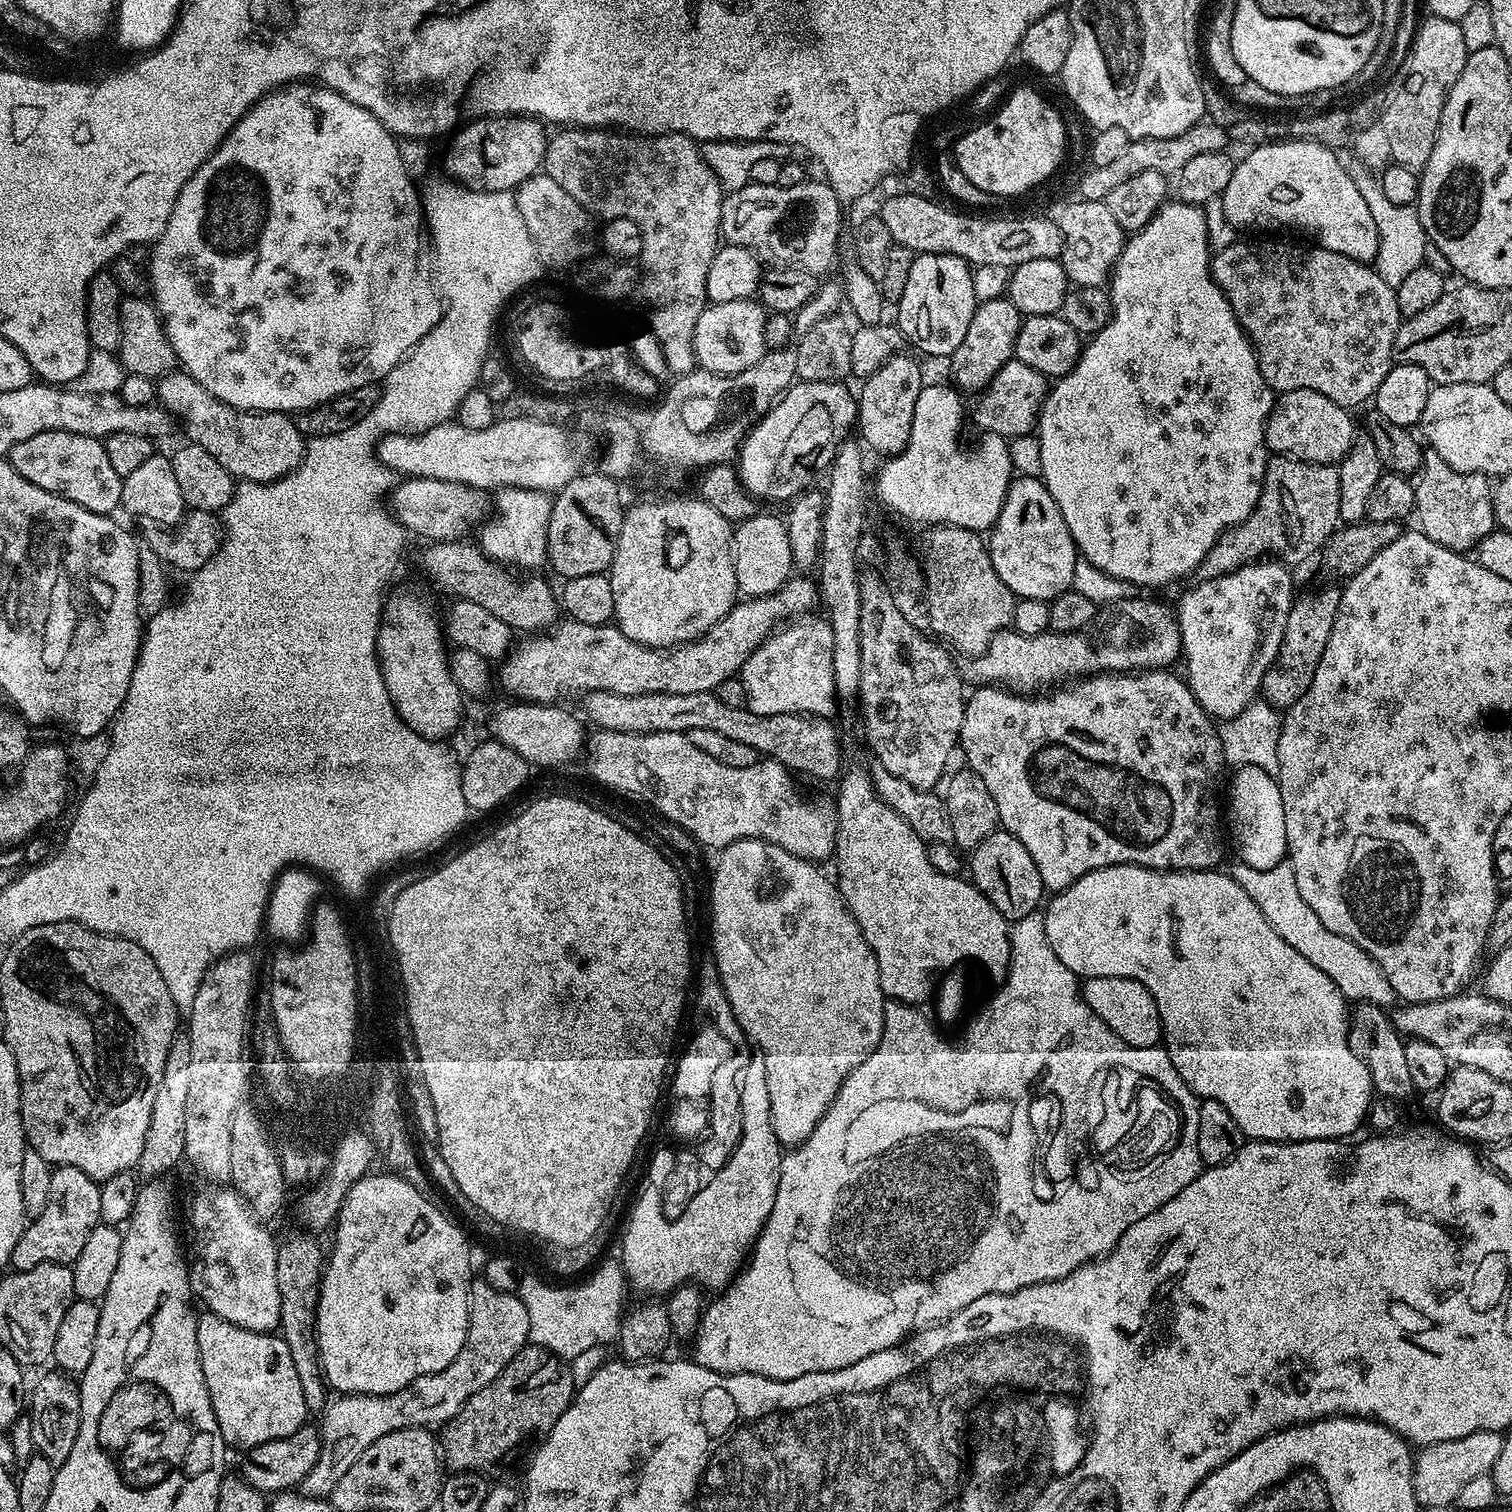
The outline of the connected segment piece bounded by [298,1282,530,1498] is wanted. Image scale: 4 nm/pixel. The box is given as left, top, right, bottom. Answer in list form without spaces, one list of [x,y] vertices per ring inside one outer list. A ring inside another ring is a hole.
[[[483,1282],[473,1283],[468,1297],[468,1333],[462,1350],[458,1350],[458,1358],[454,1358],[450,1366],[428,1376],[417,1376],[402,1390],[385,1396],[367,1396],[358,1392],[336,1398],[340,1400],[333,1399],[323,1413],[324,1421],[318,1424],[318,1462],[314,1462],[314,1470],[310,1470],[298,1485],[299,1491],[305,1496],[331,1497],[334,1486],[338,1486],[338,1478],[342,1478],[342,1474],[346,1474],[346,1470],[350,1470],[378,1438],[394,1430],[431,1429],[436,1426],[432,1424],[443,1426],[453,1420],[468,1400],[498,1379],[505,1366],[525,1348],[529,1343],[529,1330],[530,1314],[526,1314],[526,1306],[519,1295],[499,1292]]]

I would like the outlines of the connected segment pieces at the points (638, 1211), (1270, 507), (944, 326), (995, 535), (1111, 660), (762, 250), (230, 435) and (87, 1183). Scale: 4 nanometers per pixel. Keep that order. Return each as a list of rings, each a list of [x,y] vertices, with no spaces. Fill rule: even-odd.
[[[742,1076],[742,1105],[746,1112],[744,1118],[748,1122],[748,1132],[756,1136],[756,1142],[750,1142],[736,1151],[736,1160],[732,1160],[732,1164],[728,1164],[728,1168],[724,1168],[724,1172],[712,1180],[712,1188],[708,1188],[708,1192],[700,1192],[700,1196],[696,1196],[696,1204],[688,1208],[688,1216],[684,1216],[680,1224],[664,1224],[664,1216],[660,1216],[660,1204],[656,1203],[656,1192],[648,1192],[643,1199],[636,1196],[631,1201],[632,1209],[624,1224],[624,1237],[620,1240],[618,1253],[627,1283],[631,1287],[633,1284],[640,1292],[661,1294],[667,1294],[681,1284],[691,1283],[704,1290],[723,1290],[732,1283],[749,1259],[753,1244],[770,1218],[770,1210],[774,1210],[774,1198],[778,1194],[780,1181],[782,1146],[774,1134],[774,1122],[768,1112],[766,1076]]]
[[[1273,455],[1264,474],[1264,485],[1260,487],[1260,501],[1256,503],[1256,508],[1243,524],[1231,529],[1227,538],[1221,539],[1208,551],[1207,558],[1200,563],[1198,569],[1199,579],[1213,580],[1238,570],[1243,564],[1251,564],[1261,558],[1275,558],[1288,566],[1300,564],[1311,556],[1313,559],[1317,555],[1318,545],[1327,544],[1340,523],[1338,467],[1331,464],[1304,463],[1289,455]]]
[[[922,252],[910,266],[910,278],[906,278],[906,290],[902,290],[898,305],[900,313],[895,323],[905,341],[913,344],[918,351],[928,356],[948,358],[954,350],[958,350],[958,346],[962,346],[962,338],[966,338],[977,303],[972,268],[968,261],[954,254]]]
[[[1023,475],[1013,479],[1005,491],[1004,505],[990,529],[986,543],[994,562],[994,570],[998,570],[998,578],[1002,578],[1002,582],[1006,582],[1009,590],[1019,599],[1051,602],[1073,587],[1078,549],[1066,526],[1066,518],[1062,518],[1062,510],[1058,510],[1058,502],[1054,502],[1043,479]]]
[[[1120,600],[1117,604],[1112,604],[1108,609],[1099,613],[1098,619],[1095,621],[1096,628],[1093,626],[1085,627],[1083,630],[1073,630],[1071,632],[1053,632],[1051,630],[1038,634],[1037,636],[1023,636],[1018,634],[1015,630],[1005,630],[999,632],[994,636],[990,643],[988,643],[988,649],[978,657],[975,657],[971,661],[972,664],[968,668],[968,672],[977,681],[975,682],[980,686],[999,686],[1004,690],[1011,690],[1017,694],[1036,694],[1039,688],[1048,688],[1051,684],[1056,684],[1059,680],[1068,680],[1071,676],[1075,678],[1091,678],[1101,674],[1139,674],[1141,672],[1147,672],[1149,670],[1164,670],[1172,664],[1181,659],[1182,649],[1180,646],[1180,628],[1176,624],[1176,617],[1171,607],[1167,608],[1164,604],[1159,604],[1156,600]]]
[[[749,182],[745,188],[727,193],[722,206],[721,237],[728,244],[749,248],[761,261],[773,260],[771,263],[776,266],[801,268],[803,272],[813,274],[826,271],[836,256],[836,243],[840,240],[840,200],[836,197],[837,189],[831,183],[806,183],[795,182],[784,187],[780,183],[758,185]]]
[[[231,408],[222,416],[220,428],[212,428],[212,412],[180,412],[175,419],[184,427],[187,443],[202,446],[212,457],[218,458],[222,466],[237,481],[253,480],[259,484],[269,484],[271,480],[281,480],[293,472],[304,458],[305,437],[296,428],[295,419],[283,412],[242,412]],[[206,414],[206,424],[204,420]],[[236,415],[240,418],[236,422]],[[224,434],[224,436],[218,436]]]
[[[74,1166],[56,1168],[52,1174],[50,1202],[37,1220],[25,1227],[18,1246],[14,1246],[11,1267],[29,1272],[39,1264],[71,1265],[82,1254],[82,1245],[90,1238],[90,1230],[100,1223],[100,1184]]]

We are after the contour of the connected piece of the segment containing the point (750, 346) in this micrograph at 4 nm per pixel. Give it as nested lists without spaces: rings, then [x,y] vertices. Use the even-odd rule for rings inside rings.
[[[755,299],[735,300],[721,304],[709,303],[702,310],[694,326],[694,354],[697,365],[706,372],[718,372],[721,376],[737,376],[742,370],[750,370],[764,357],[764,321],[766,309]]]

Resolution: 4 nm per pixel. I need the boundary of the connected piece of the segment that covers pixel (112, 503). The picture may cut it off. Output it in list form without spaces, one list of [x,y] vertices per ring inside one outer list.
[[[43,432],[26,438],[26,442],[18,442],[18,446],[8,451],[6,459],[22,478],[34,482],[34,486],[65,496],[86,510],[112,514],[115,508],[121,507],[124,481],[118,470],[110,466],[103,439],[73,432]]]

